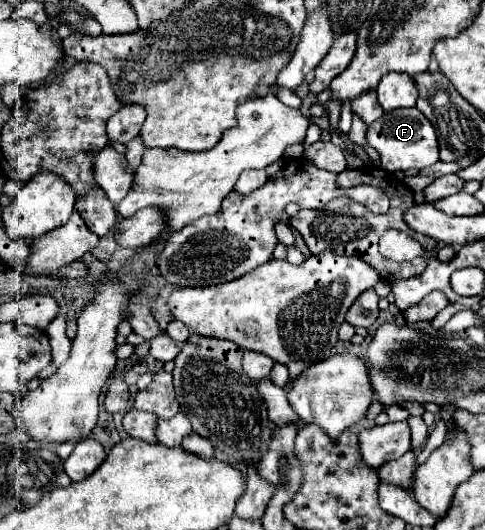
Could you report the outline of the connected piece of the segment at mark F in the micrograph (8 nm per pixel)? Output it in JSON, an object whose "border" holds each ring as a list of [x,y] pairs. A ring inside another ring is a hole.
{"border":[[[417,107],[411,109],[395,109],[383,113],[381,119],[373,121],[367,127],[367,143],[379,153],[381,167],[389,173],[395,171],[407,171],[407,169],[425,169],[439,161],[439,147],[437,147],[437,135],[433,125],[423,117],[423,113]]]}

